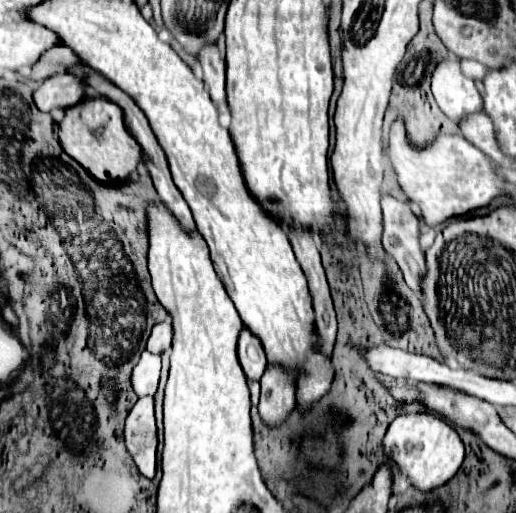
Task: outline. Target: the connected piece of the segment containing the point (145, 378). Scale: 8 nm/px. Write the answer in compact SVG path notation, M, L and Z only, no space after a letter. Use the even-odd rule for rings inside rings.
M143 351L139 363L131 371L131 387L137 393L137 397L155 395L159 373L161 373L161 357Z

